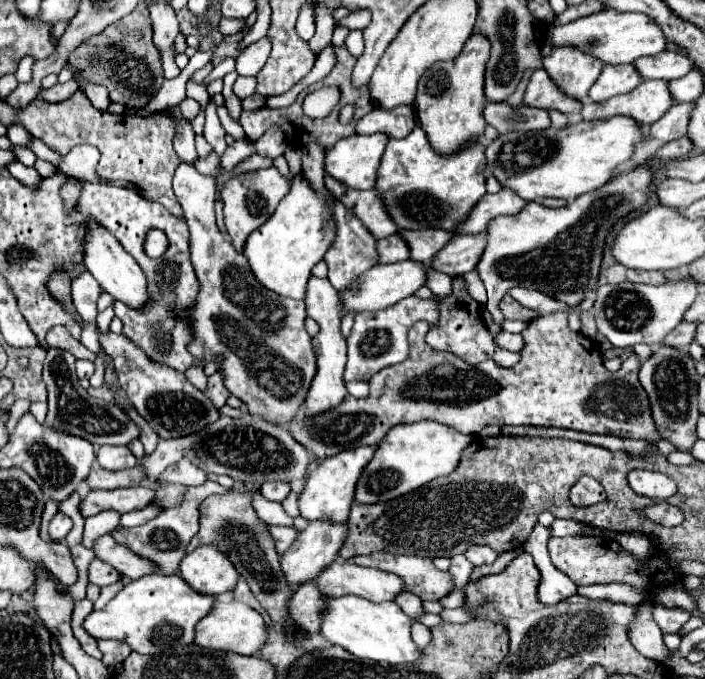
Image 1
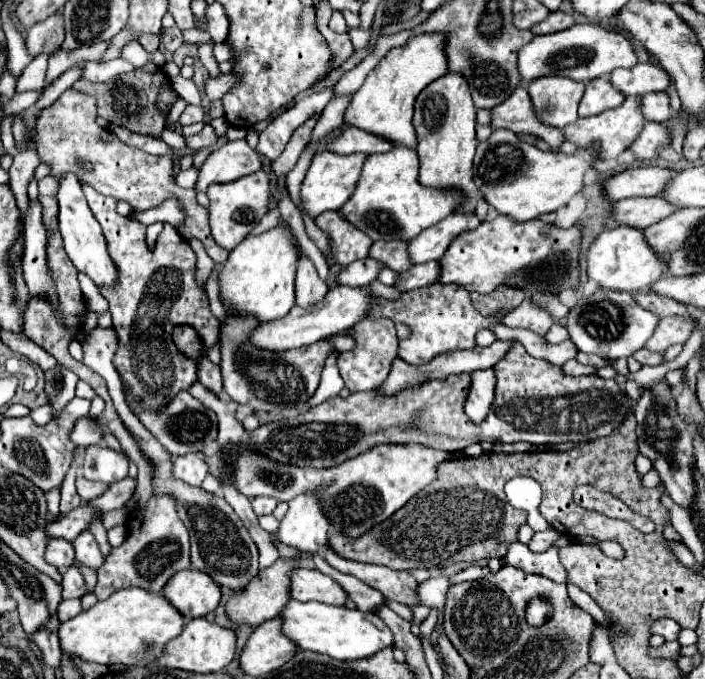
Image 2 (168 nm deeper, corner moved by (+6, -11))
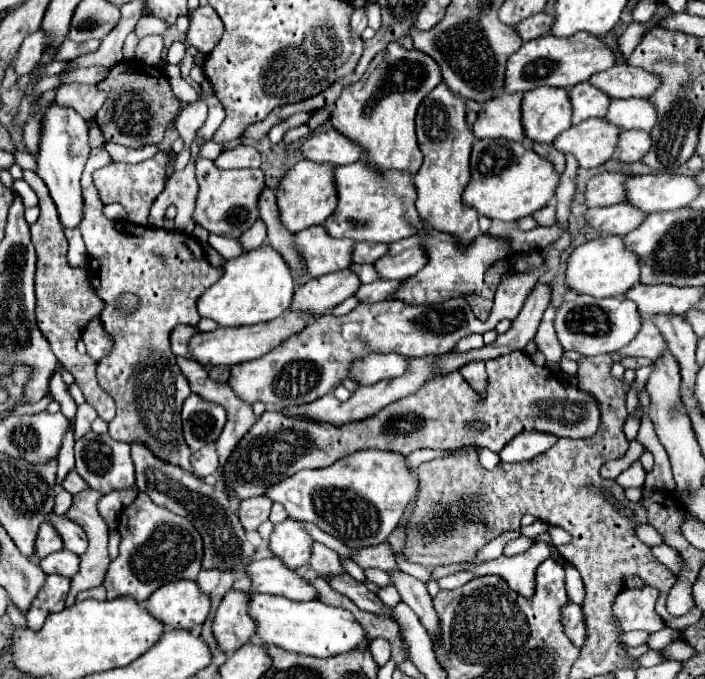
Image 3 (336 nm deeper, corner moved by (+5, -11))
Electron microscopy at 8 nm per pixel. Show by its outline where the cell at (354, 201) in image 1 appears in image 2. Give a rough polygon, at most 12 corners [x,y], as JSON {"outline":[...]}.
{"outline":[[325,211],[317,225],[331,237],[333,261],[365,259],[373,245],[341,211]]}

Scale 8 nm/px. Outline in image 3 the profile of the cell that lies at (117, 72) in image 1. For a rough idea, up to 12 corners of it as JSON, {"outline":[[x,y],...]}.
{"outline":[[162,69],[98,83],[106,143],[158,145],[180,111]]}

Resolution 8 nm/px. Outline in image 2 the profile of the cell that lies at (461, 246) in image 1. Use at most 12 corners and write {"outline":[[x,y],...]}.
{"outline":[[439,261],[401,273],[397,289],[429,287],[441,277]]}

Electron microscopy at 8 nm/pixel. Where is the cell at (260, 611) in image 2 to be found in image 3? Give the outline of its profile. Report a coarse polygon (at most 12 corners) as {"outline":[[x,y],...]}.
{"outline":[[230,589],[216,611],[212,633],[232,655],[254,635],[244,593]]}

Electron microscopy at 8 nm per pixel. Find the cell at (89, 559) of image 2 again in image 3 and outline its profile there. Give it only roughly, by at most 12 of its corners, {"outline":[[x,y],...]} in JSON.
{"outline":[[54,511],[46,521],[62,537],[64,549],[82,555],[88,547],[80,525]]}

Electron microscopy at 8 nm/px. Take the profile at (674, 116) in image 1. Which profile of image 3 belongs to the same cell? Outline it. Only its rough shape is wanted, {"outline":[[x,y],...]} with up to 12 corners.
{"outline":[[622,131],[618,159],[640,161],[650,151],[646,131]]}

